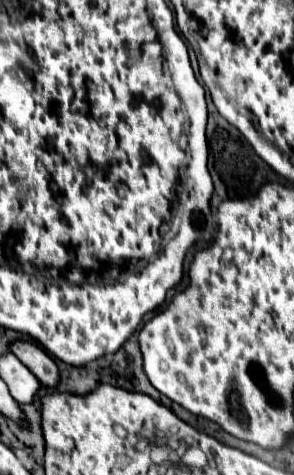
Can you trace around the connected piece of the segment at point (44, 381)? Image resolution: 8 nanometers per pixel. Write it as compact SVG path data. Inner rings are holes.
M16 340L10 344L10 352L40 380L42 386L54 388L58 384L56 362L38 344Z

